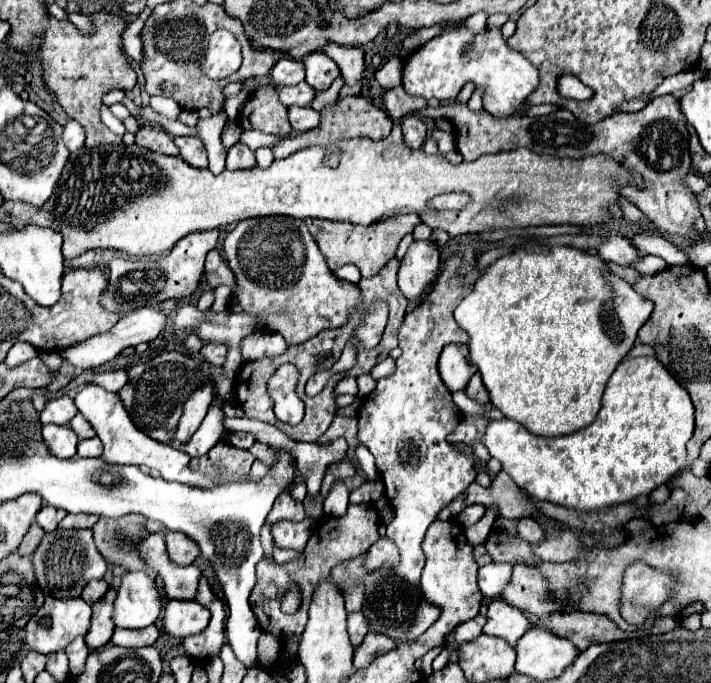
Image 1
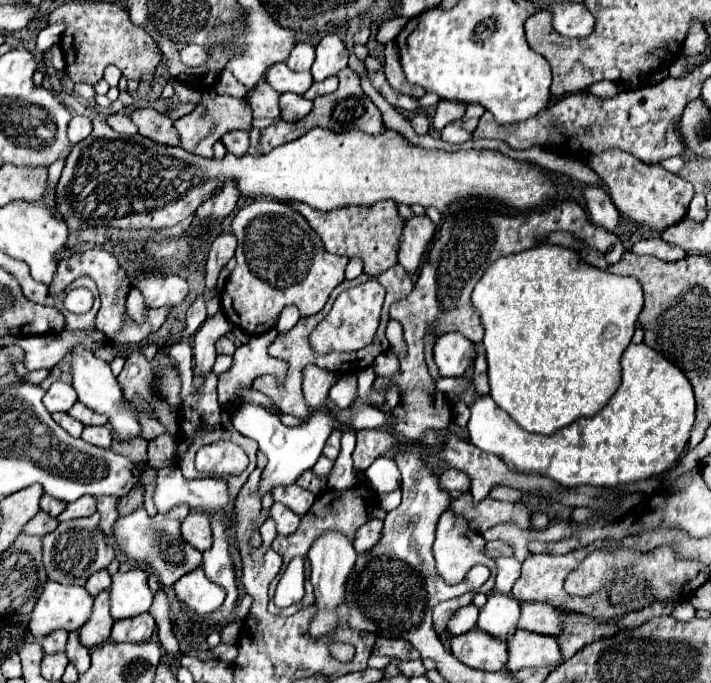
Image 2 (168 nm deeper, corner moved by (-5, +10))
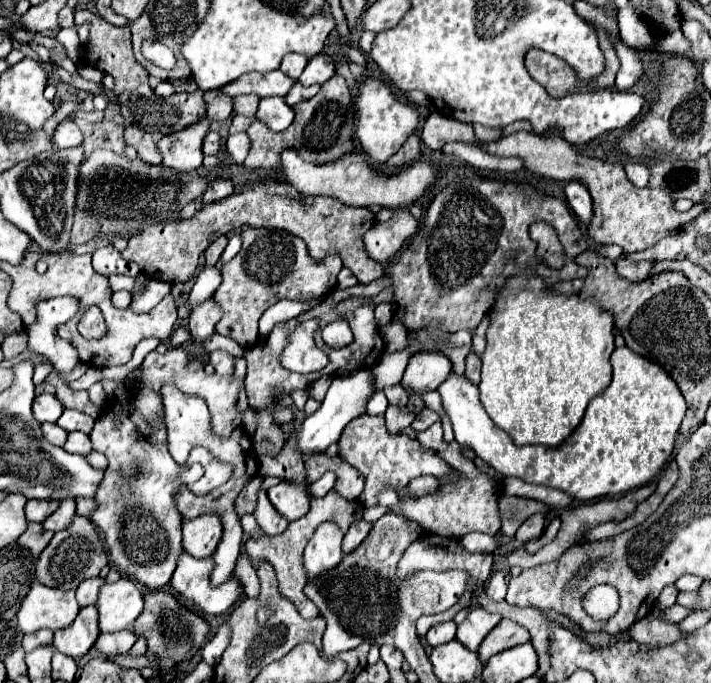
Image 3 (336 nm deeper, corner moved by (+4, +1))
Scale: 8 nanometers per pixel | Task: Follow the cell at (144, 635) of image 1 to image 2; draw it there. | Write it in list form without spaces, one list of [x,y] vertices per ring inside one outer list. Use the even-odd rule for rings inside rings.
[[[152,614],[134,616],[130,620],[118,620],[112,628],[112,640],[114,642],[146,642],[150,640],[152,632],[156,628],[156,622]]]

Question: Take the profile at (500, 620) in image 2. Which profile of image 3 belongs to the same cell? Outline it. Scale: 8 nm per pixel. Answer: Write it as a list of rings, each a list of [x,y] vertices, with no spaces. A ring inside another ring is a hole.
[[[483,607],[471,609],[467,619],[457,627],[455,639],[465,645],[469,651],[477,651],[487,633],[501,621],[501,615],[487,613]]]

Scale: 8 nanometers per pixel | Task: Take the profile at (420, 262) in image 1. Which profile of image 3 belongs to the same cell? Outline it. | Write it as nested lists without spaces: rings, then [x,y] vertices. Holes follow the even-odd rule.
[[[393,209],[393,217],[385,223],[375,223],[363,237],[365,249],[371,259],[379,263],[389,263],[395,253],[403,247],[409,235],[415,235],[419,221],[409,213],[409,209]]]

